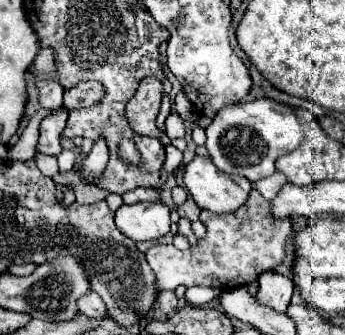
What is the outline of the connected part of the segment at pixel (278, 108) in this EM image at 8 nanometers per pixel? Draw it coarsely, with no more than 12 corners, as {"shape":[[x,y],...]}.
{"shape":[[272,99],[220,109],[206,127],[214,165],[260,181],[304,141]]}

